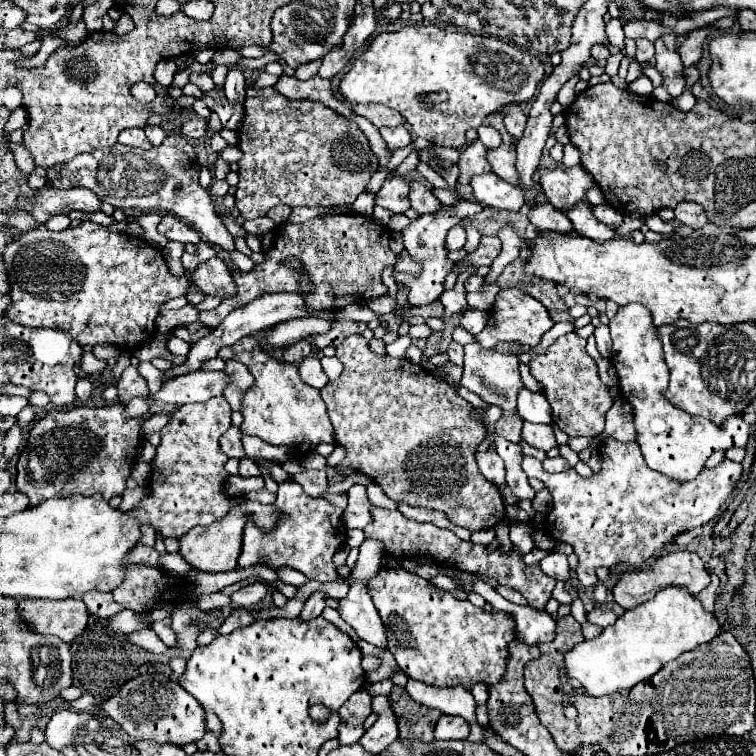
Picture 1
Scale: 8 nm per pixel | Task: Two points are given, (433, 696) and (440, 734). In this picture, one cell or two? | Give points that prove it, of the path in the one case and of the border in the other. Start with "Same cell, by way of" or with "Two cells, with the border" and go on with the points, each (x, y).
Two cells, with the border (443, 714), (461, 716), (461, 718), (464, 718), (469, 723), (470, 734), (467, 739)

